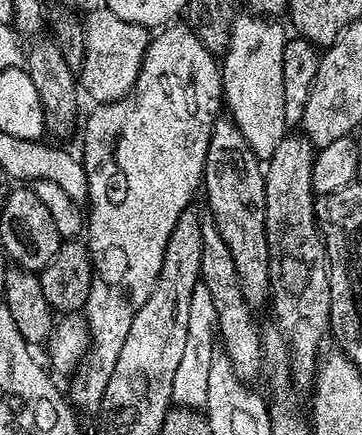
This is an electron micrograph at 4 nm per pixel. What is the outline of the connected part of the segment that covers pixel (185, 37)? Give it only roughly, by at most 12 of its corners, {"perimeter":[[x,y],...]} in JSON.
{"perimeter":[[190,27],[148,42],[83,131],[98,412],[177,217],[200,190],[223,77]]}

